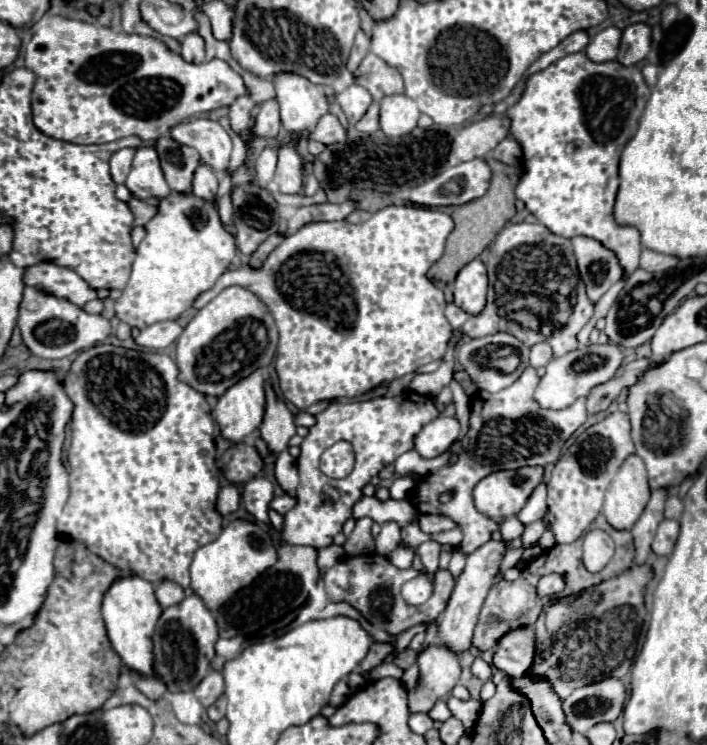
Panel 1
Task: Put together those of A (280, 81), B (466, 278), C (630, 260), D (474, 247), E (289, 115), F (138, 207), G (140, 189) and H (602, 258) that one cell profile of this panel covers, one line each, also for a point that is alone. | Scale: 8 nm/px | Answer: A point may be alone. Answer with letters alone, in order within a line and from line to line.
A E
B
C
D
F
G
H

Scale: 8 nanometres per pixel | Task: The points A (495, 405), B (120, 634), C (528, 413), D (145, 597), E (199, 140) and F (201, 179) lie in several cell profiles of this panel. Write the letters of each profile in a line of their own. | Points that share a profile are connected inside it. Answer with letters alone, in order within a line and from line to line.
A C
B D
E
F

